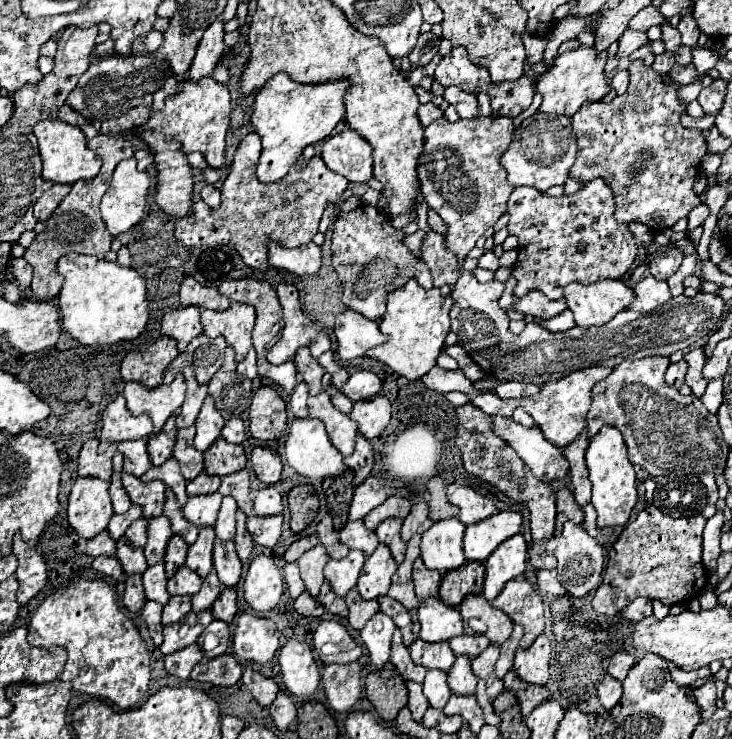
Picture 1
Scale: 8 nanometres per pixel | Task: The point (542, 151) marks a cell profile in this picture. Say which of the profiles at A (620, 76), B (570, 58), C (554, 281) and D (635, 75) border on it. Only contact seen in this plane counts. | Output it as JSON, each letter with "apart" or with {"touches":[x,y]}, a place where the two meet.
{"A":"apart","B":{"touches":[553,115]},"C":{"touches":[530,186]},"D":{"touches":[576,145]}}

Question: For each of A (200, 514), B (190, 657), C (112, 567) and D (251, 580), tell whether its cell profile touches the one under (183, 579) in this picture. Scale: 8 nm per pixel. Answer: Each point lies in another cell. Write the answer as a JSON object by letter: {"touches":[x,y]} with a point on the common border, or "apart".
{"A":"apart","B":"apart","C":"apart","D":"apart"}

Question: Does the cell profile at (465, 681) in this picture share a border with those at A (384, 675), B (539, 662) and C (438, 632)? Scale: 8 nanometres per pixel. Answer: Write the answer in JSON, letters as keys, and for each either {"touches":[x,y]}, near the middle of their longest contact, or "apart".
{"A":"apart","B":"apart","C":"apart"}

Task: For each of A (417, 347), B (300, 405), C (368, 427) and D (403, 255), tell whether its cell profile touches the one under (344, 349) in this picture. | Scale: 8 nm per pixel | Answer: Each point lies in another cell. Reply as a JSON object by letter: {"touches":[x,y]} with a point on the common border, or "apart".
{"A":{"touches":[381,343]},"B":"apart","C":"apart","D":{"touches":[362,314]}}

